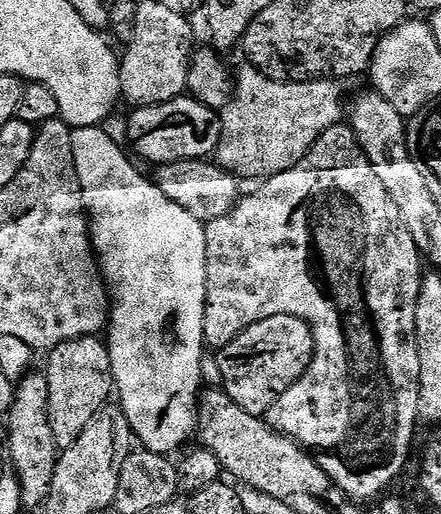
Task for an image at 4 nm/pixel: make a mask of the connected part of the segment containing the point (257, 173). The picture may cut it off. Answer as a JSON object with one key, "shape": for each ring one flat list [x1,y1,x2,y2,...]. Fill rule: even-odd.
{"shape":[[244,65,241,71,234,79,234,90,232,93,232,100,230,105,222,112,221,119,221,141,216,147,216,153,214,156,215,162,224,167,228,171,231,171,233,175,239,177,241,180,247,181,247,179,256,179,255,181,263,181,269,179,271,175,277,175,278,173,286,173,286,169,294,169,294,165,298,165,298,161,302,161,302,157,306,157,306,153,313,145,318,141,318,137,322,137,322,133,326,133,326,129,337,126,345,118,346,115,346,103,340,100,340,87,341,84,335,79,314,79,311,83,279,83,274,81,270,77,263,75,258,68,251,65]]}

